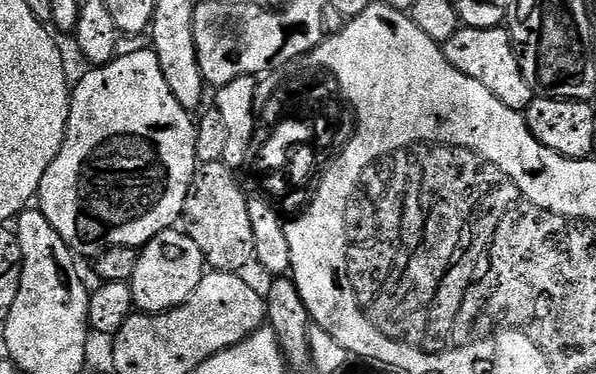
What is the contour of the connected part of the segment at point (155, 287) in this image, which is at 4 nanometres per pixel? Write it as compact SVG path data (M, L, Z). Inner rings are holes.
M181 228L166 229L148 244L137 250L136 267L132 271L128 288L134 309L143 313L165 313L183 305L196 289L204 272L200 247Z

